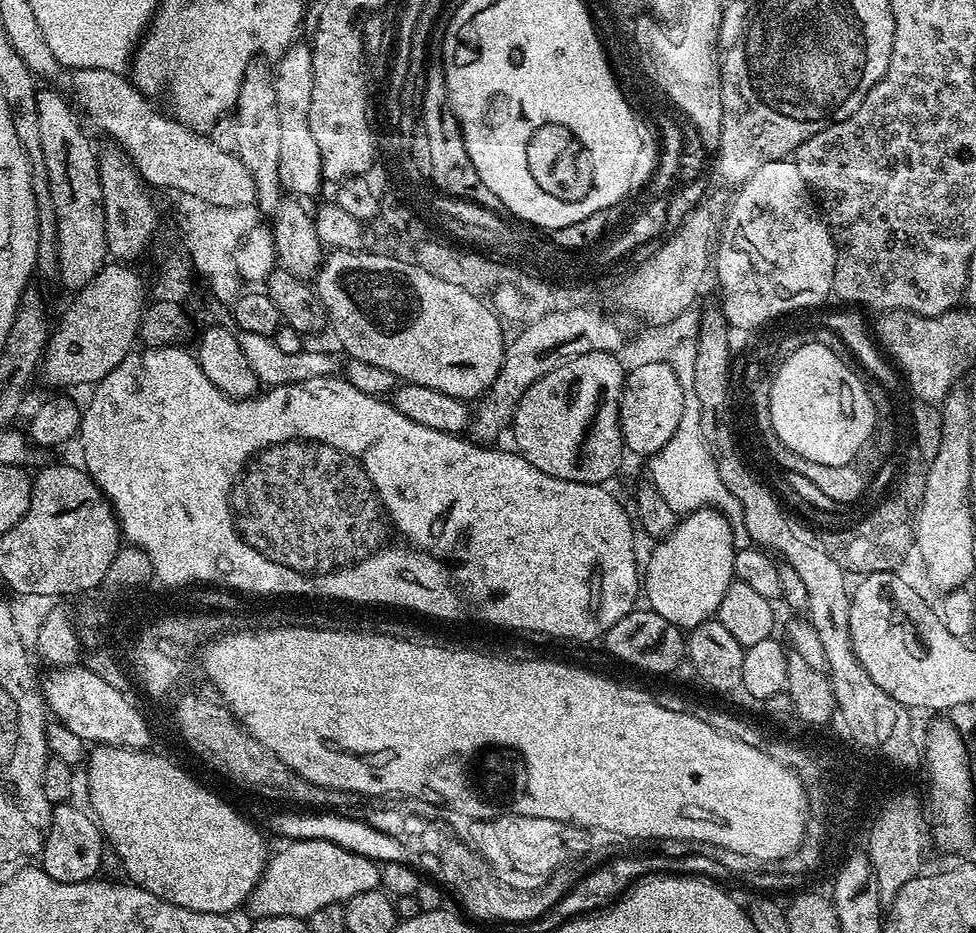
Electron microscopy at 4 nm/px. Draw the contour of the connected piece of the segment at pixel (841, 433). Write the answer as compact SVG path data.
M811 342L782 362L770 390L770 418L780 441L797 455L840 466L867 436L872 424L869 401L874 396L848 367L838 354Z

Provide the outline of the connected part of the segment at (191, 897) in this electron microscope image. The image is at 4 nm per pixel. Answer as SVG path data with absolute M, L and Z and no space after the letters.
M109 744L96 746L87 753L86 769L88 768L88 800L92 803L90 807L91 815L100 826L100 831L104 834L107 847L116 851L116 856L120 859L120 864L124 867L124 872L129 881L137 884L140 888L150 890L158 898L170 902L174 906L182 906L186 910L195 912L209 912L210 914L232 914L235 908L243 909L248 903L248 897L256 888L256 883L264 874L270 859L270 847L264 841L265 833L255 828L246 817L240 812L235 812L226 801L220 796L215 796L208 788L203 788L192 776L187 776L178 765L172 760L167 760L164 756L159 756L153 750L141 750L138 748L115 748Z

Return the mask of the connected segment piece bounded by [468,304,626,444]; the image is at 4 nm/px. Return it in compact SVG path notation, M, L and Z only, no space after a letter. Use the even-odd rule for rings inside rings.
M590 304L569 305L564 310L556 310L535 317L513 341L507 343L503 364L495 381L487 391L482 403L470 420L469 435L475 443L490 444L503 429L511 423L512 415L522 394L546 373L553 372L560 364L582 354L596 352L619 353L626 342L621 340L616 325L604 319L593 310Z

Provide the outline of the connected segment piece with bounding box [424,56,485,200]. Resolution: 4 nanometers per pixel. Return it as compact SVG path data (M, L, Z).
M427 56L424 65L424 84L428 87L428 100L424 100L424 120L428 120L428 137L432 144L432 172L436 172L436 180L440 180L440 188L448 188L448 192L460 192L460 196L472 196L480 200L485 199L480 180L476 179L478 173L472 171L468 162L470 154L466 154L466 142L462 138L462 130L454 110L448 105L450 94L446 90L446 74L444 73L443 56Z

